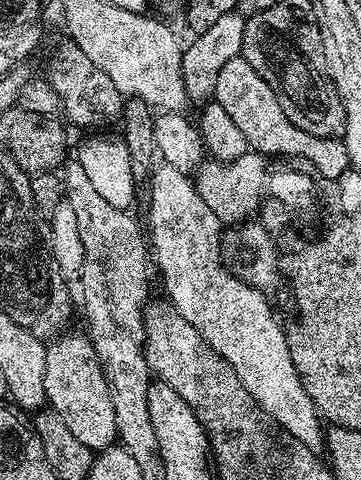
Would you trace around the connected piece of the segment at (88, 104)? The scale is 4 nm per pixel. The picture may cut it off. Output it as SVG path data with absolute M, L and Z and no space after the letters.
M68 40L52 54L48 62L48 82L54 93L60 97L60 106L64 114L76 126L92 126L88 128L108 128L112 121L119 119L124 112L125 95L114 88L114 80L102 72L94 64L90 64L90 56L82 52L76 43Z

